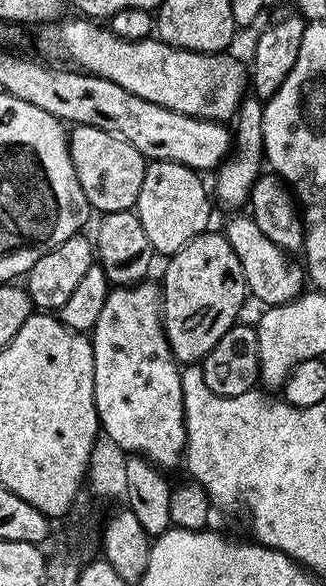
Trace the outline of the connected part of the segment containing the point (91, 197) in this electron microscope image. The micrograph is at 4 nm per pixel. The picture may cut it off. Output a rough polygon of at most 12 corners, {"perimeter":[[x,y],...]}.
{"perimeter":[[76,126],[77,181],[99,213],[132,210],[148,160],[126,139]]}

